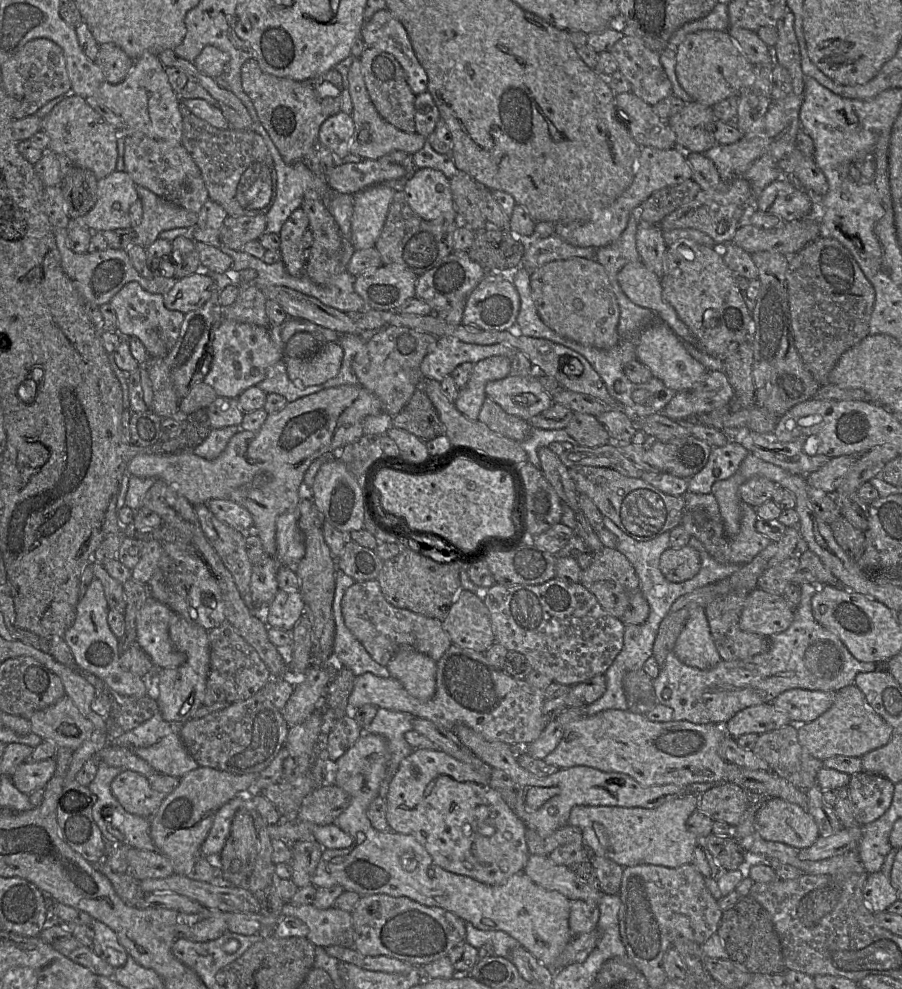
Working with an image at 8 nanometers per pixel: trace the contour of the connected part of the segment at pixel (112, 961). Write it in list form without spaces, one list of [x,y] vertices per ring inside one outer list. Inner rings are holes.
[[[95,919],[90,927],[94,931],[92,950],[113,968],[124,966],[128,952],[120,944],[114,930]]]

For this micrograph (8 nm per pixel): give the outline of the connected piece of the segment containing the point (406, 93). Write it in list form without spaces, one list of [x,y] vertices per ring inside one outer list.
[[[367,48],[361,57],[361,69],[370,98],[379,114],[398,129],[416,133],[415,98],[406,78],[406,72],[394,55],[375,48]]]

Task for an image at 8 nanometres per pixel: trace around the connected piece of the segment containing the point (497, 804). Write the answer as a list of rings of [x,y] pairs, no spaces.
[[[414,749],[388,778],[385,802],[390,830],[413,836],[446,871],[469,876],[490,886],[503,884],[514,874],[523,872],[526,866],[530,856],[525,837],[527,828],[488,780],[472,766],[446,752]]]

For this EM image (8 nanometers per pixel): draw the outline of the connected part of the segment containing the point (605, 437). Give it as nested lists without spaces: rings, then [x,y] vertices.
[[[574,413],[565,430],[582,447],[594,448],[611,443],[607,430],[590,414]]]

